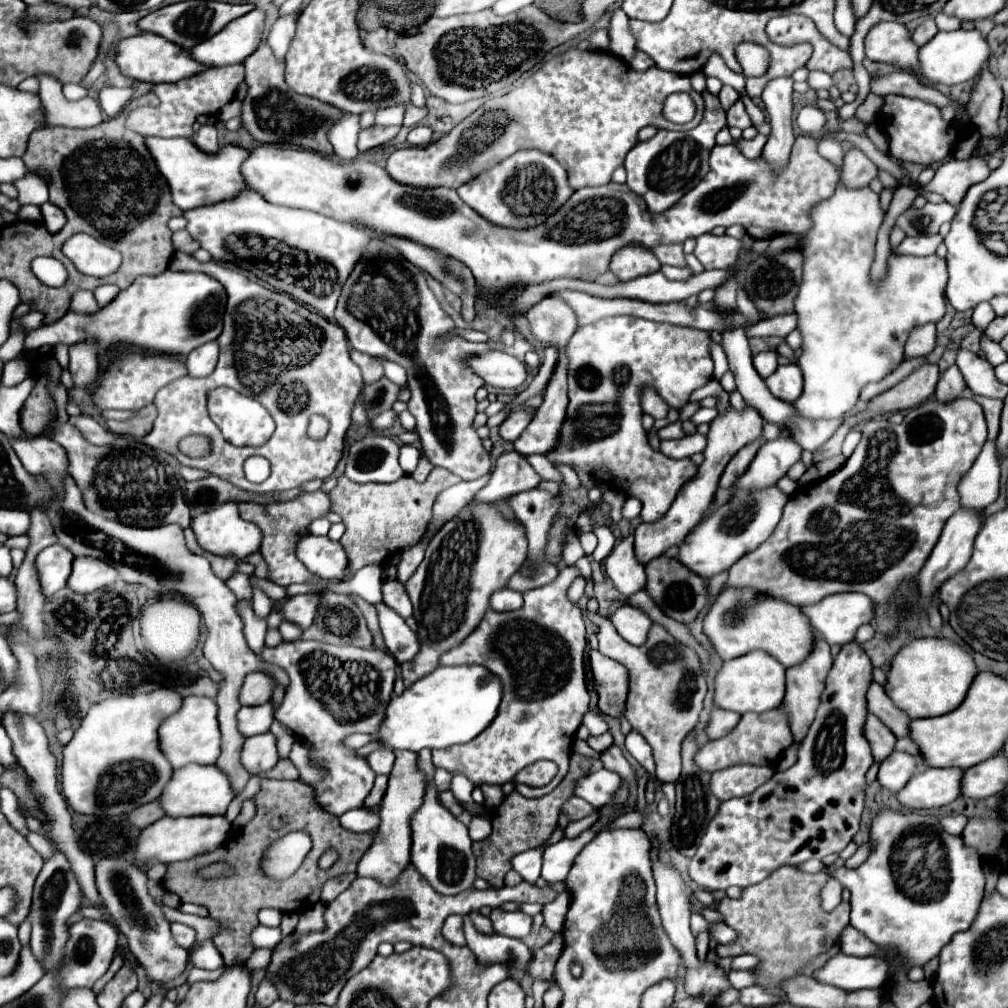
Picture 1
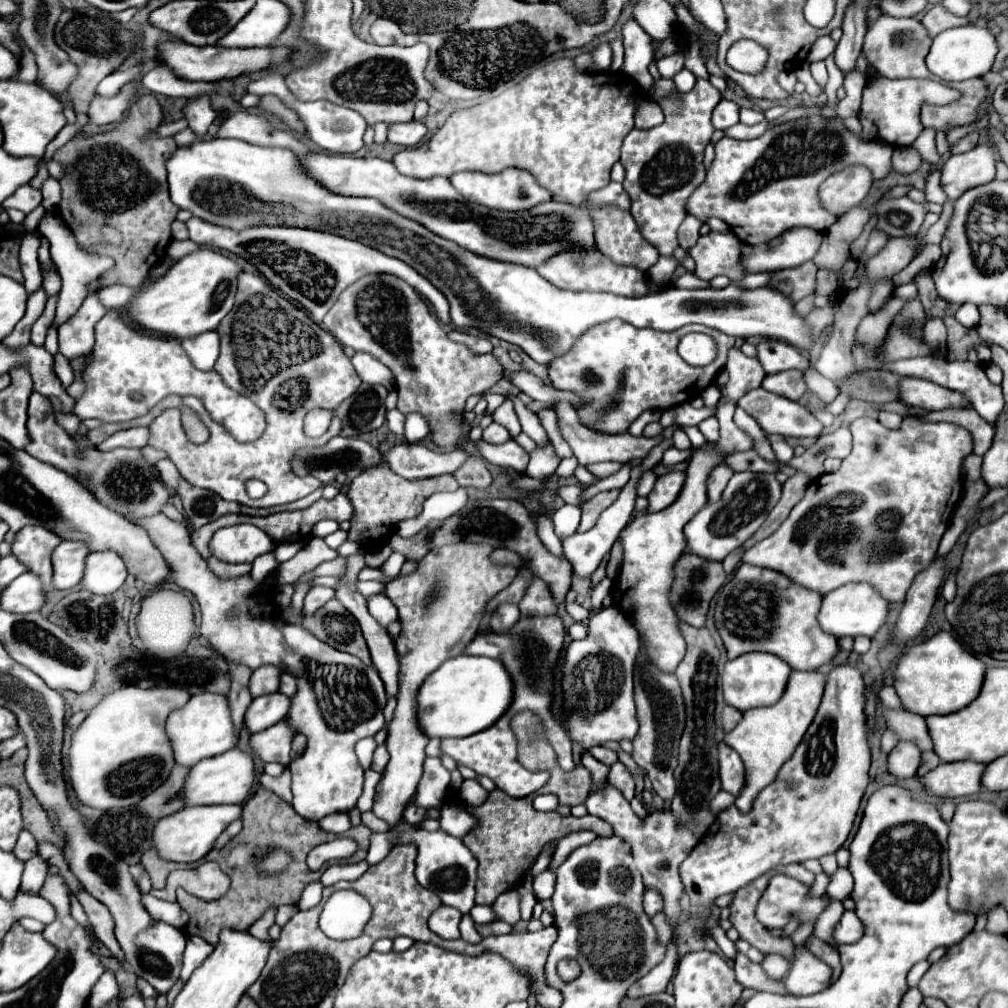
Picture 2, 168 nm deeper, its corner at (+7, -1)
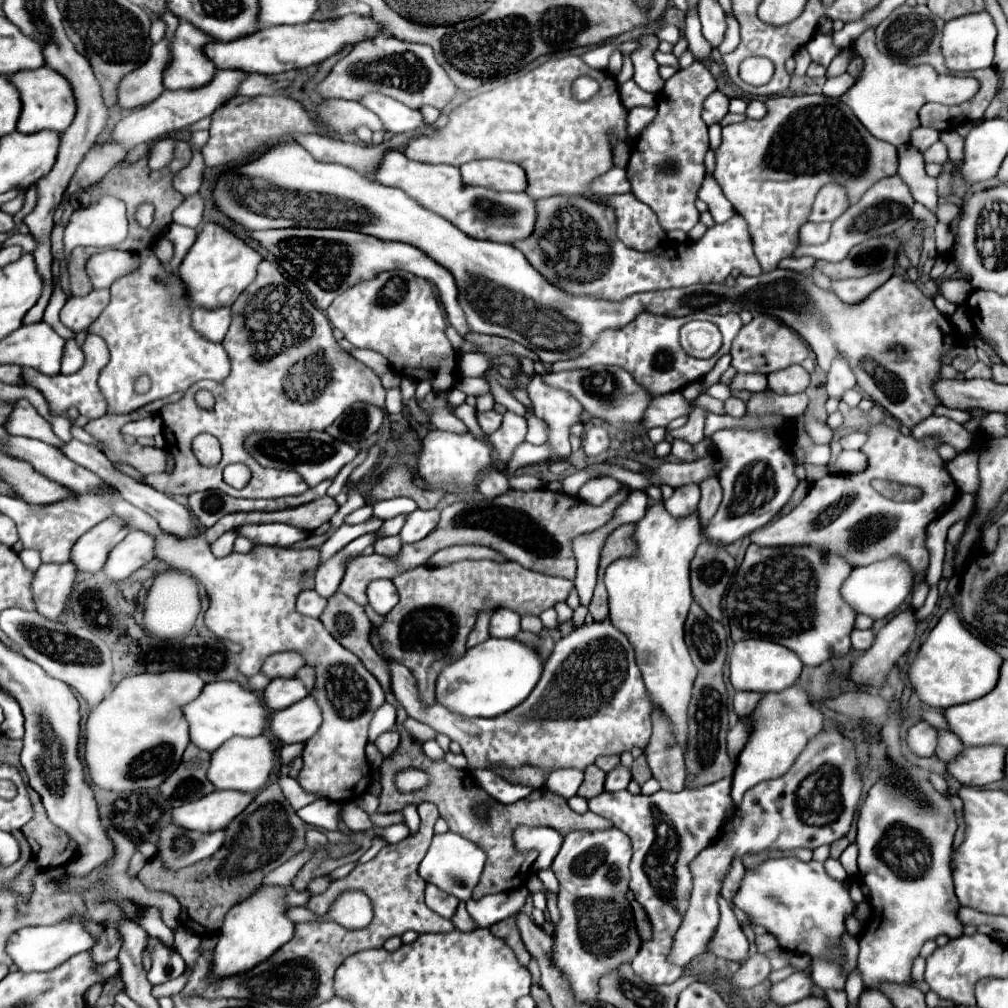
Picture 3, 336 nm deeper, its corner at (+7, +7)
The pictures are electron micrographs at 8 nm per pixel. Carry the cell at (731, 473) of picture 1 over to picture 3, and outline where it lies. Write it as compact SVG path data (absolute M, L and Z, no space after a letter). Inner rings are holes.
M709 477L709 479L701 481L699 487L701 487L699 521L701 521L701 529L703 529L711 521L711 515L715 515L715 511L719 509L719 503L723 499L723 491L721 491L721 485L719 485L717 477Z

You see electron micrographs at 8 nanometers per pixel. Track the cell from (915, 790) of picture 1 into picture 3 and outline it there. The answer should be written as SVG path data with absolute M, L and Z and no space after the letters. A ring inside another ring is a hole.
M999 745L967 747L953 763L947 765L947 769L963 785L989 785L1003 779L1005 753L1007 747Z

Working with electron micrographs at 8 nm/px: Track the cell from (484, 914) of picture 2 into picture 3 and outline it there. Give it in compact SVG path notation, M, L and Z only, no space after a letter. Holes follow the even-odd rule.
M521 887L499 895L487 895L479 901L469 899L467 911L473 923L477 923L477 927L491 927L503 917L511 917L511 913L517 913L525 905L527 897L529 897L529 889Z

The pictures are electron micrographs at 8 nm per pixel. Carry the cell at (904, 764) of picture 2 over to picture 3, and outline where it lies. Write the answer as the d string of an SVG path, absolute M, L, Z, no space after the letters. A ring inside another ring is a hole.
M925 721L917 723L907 733L907 743L909 743L911 751L921 757L935 755L935 739L937 739L937 729Z

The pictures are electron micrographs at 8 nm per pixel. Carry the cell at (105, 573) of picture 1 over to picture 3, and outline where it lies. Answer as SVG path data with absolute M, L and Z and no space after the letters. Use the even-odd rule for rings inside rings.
M131 531L109 555L103 573L111 581L127 579L139 567L155 559L155 535L145 531Z

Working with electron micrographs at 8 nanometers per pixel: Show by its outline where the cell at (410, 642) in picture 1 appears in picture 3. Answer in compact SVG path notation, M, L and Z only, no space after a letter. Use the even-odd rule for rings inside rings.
M375 579L369 583L367 587L367 597L371 607L379 613L379 615L387 615L399 601L397 589L391 583L391 579Z

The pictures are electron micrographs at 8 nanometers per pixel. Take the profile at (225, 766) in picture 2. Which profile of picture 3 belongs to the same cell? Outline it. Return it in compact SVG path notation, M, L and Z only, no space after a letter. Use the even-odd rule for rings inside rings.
M265 735L251 737L251 739L235 737L223 743L217 751L213 751L209 779L217 789L237 789L237 791L255 793L265 787L273 767L275 767L275 747L269 737Z

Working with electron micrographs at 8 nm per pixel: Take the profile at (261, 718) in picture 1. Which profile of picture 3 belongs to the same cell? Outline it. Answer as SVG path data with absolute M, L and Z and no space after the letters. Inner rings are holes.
M291 677L291 679L273 679L267 689L263 691L263 699L267 703L269 709L273 711L279 711L279 709L287 709L291 707L293 703L301 701L303 697L307 697L307 689L303 687L303 681L297 679L297 677Z

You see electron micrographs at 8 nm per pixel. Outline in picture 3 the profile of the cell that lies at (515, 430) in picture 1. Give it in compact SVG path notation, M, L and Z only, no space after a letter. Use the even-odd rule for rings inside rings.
M485 411L485 413L477 413L477 421L479 421L479 427L483 429L483 433L491 435L493 431L497 431L501 427L503 415L497 411Z

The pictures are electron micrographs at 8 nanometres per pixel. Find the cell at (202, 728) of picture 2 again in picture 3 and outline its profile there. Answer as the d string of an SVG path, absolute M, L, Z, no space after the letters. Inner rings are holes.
M215 681L207 683L201 695L183 707L183 713L189 721L191 729L191 741L205 751L215 751L215 747L221 747L231 737L257 737L263 733L267 725L269 711L263 703L263 699L251 691L249 687L237 683L237 681Z

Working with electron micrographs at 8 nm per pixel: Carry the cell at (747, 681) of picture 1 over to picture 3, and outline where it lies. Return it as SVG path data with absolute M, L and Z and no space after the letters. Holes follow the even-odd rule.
M765 639L737 641L729 657L729 679L735 691L761 691L761 693L783 691L797 683L801 669L803 669L803 663L793 651Z

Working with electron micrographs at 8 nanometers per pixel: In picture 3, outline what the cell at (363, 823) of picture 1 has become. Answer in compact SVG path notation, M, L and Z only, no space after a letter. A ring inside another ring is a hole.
M317 799L315 803L299 809L297 815L305 823L309 823L309 825L313 825L317 829L327 829L327 831L337 829L337 803L335 801Z

